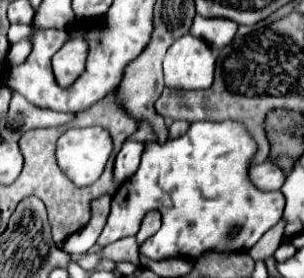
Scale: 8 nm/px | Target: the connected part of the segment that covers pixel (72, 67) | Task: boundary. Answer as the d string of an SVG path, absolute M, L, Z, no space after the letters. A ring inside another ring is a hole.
M70 37L60 51L52 57L52 69L54 69L54 77L58 79L60 87L70 87L70 83L74 83L80 73L86 67L86 57L88 57L88 41L82 37Z

